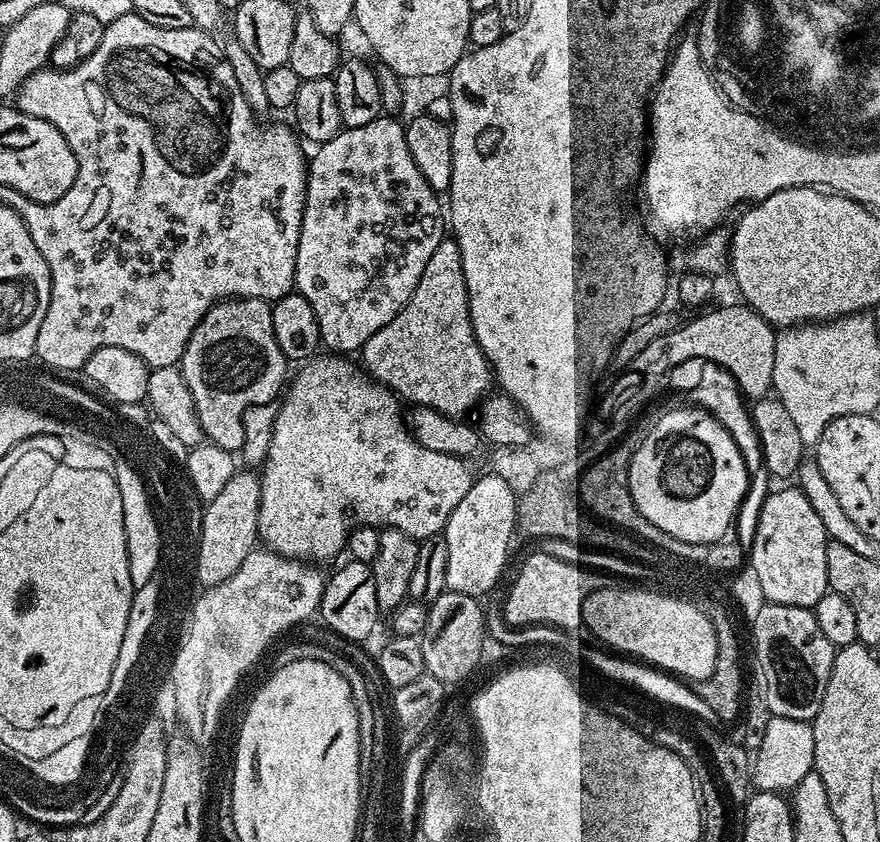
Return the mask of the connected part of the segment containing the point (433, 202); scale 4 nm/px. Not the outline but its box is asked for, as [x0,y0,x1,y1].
[294,114,446,354]

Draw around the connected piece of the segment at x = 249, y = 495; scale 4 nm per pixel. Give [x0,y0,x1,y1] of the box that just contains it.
[196,470,260,586]

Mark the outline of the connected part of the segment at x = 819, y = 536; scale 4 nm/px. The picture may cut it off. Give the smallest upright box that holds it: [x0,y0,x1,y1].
[750,486,830,609]

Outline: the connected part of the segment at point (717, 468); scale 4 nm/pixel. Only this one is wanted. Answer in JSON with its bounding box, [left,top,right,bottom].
[628,406,749,544]

